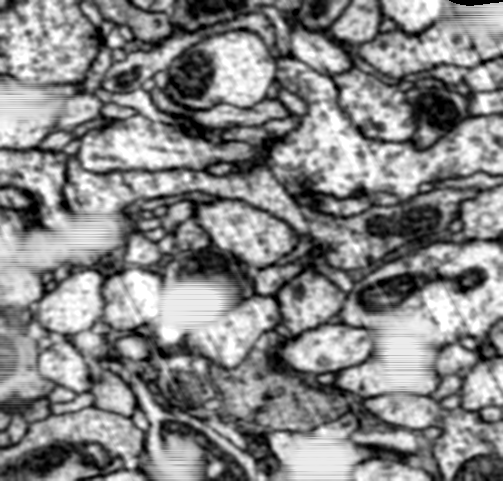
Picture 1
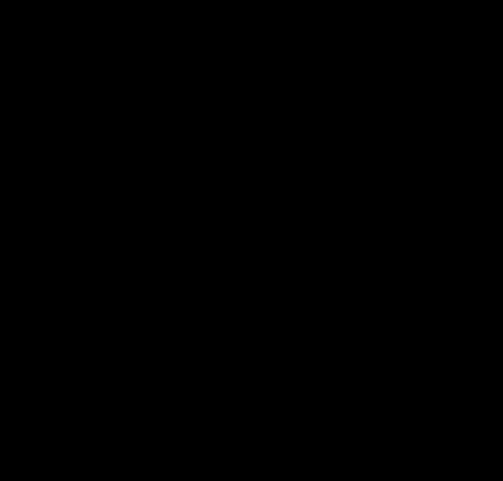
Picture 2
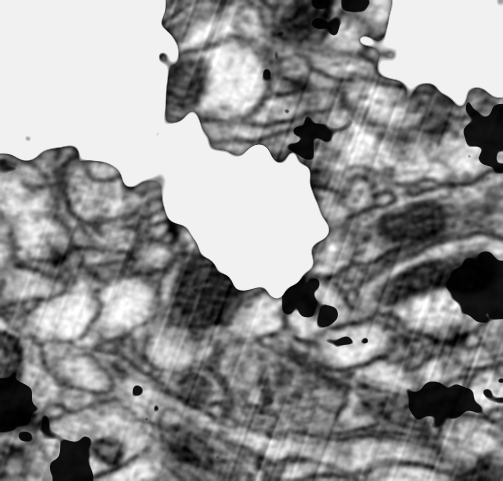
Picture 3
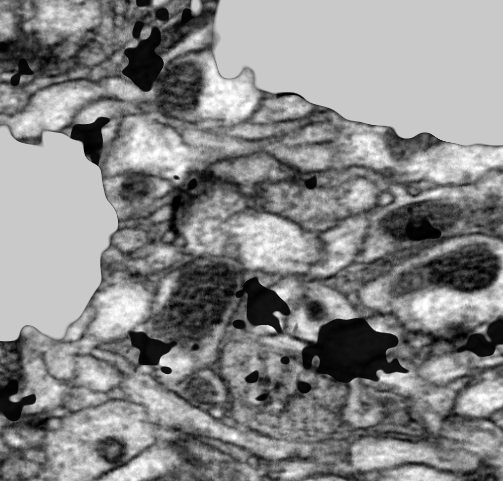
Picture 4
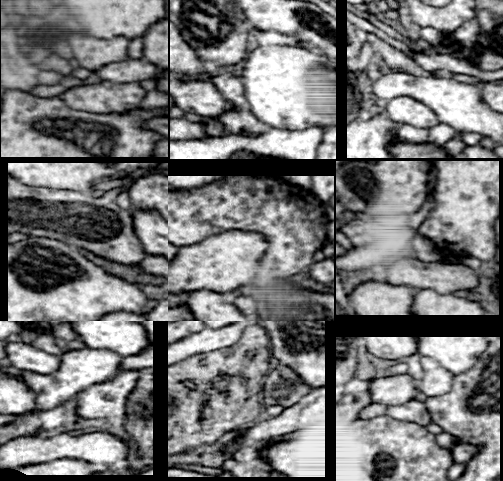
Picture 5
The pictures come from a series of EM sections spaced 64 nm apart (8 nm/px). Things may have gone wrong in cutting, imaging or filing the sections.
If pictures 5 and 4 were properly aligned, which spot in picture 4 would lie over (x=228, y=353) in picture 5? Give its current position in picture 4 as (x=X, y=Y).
(x=263, y=357)

